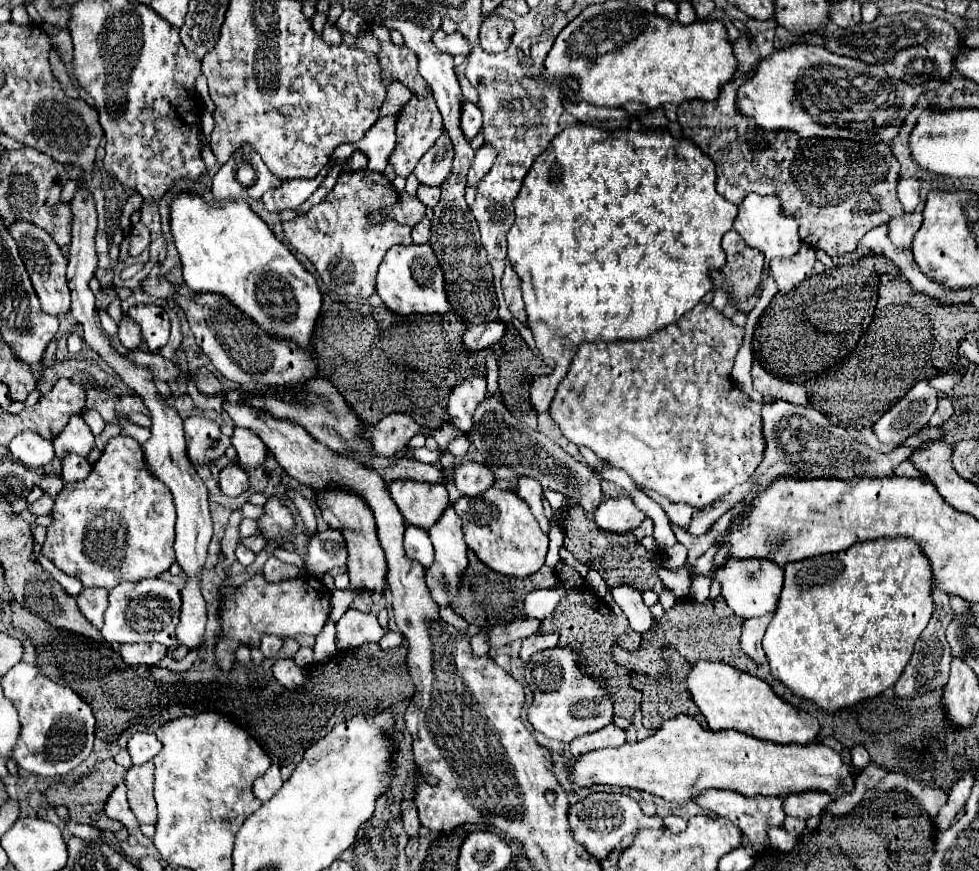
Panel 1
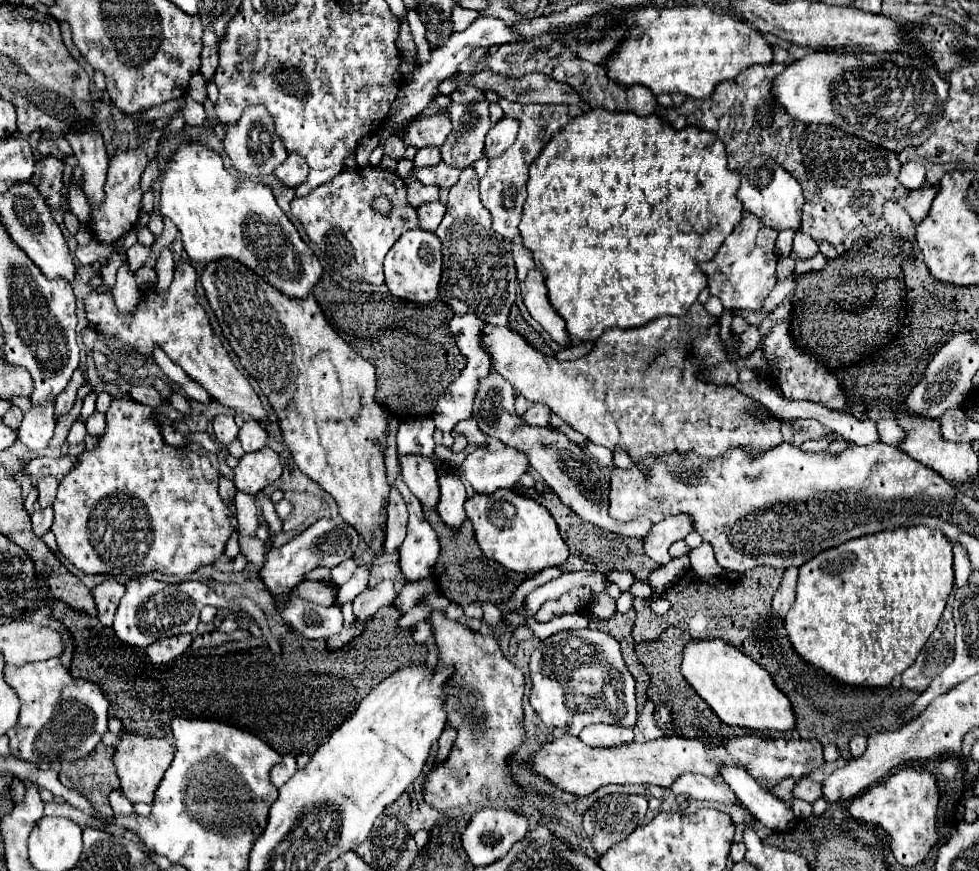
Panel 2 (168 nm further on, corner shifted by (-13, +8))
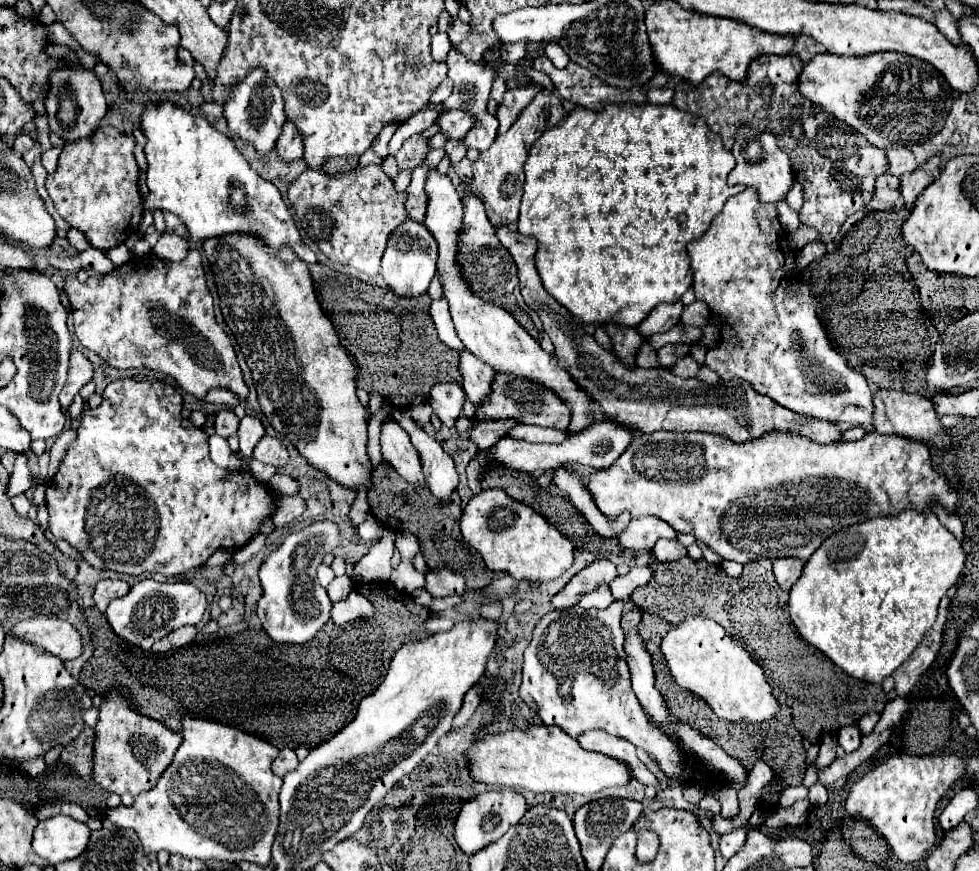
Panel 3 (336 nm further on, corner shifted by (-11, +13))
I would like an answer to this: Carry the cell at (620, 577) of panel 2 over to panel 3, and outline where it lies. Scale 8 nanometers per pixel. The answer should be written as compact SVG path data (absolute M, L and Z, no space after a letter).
M594 560L590 566L580 570L558 594L552 596L552 606L558 610L570 608L580 602L582 596L594 592L602 584L610 584L618 576L616 564L610 560Z

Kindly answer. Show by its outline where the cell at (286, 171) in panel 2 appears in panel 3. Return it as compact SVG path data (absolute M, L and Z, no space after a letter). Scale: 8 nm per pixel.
M284 124L282 128L282 134L276 142L276 152L278 152L278 158L286 164L294 162L294 160L300 160L304 156L304 146L302 146L302 138L298 134L298 130L292 126L292 124Z

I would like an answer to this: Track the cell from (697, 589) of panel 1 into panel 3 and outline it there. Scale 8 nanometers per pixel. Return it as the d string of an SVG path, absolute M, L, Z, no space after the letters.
M660 430L660 432L652 432L652 434L644 434L636 440L632 440L632 444L626 448L626 452L620 456L620 460L616 464L612 464L606 470L598 470L596 474L592 474L592 478L588 480L588 488L594 496L596 506L600 508L602 514L616 518L620 512L630 512L634 518L640 516L658 516L662 520L666 520L668 524L672 524L672 528L676 532L690 532L696 536L696 540L700 540L702 544L706 544L710 550L714 550L720 558L724 560L734 560L734 562L752 562L752 560L760 560L760 558L800 558L800 560L808 560L816 548L834 532L840 532L852 524L860 524L864 520L870 518L888 518L888 516L898 516L902 510L906 510L906 506L914 506L914 510L924 512L928 510L932 504L944 504L946 508L956 508L960 504L960 498L956 496L956 490L952 490L952 486L948 484L946 476L938 474L932 470L932 462L930 462L930 452L928 446L922 442L914 442L902 436L882 436L878 432L866 434L862 440L856 442L832 442L832 444L816 444L808 438L802 436L788 436L788 432L768 432L756 440L750 442L732 442L726 440L726 436L712 436L712 434L704 434L704 432L668 432L668 430Z

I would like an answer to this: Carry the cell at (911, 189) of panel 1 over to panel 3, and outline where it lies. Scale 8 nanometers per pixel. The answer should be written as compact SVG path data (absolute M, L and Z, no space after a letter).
M898 148L898 150L888 150L886 152L888 156L888 172L892 176L902 176L902 174L908 174L908 172L914 172L918 168L916 164L916 158L914 154L908 150L908 148Z

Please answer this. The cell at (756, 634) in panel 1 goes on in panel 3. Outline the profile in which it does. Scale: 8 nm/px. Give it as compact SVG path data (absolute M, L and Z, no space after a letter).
M798 558L774 560L774 576L776 576L776 582L780 584L780 588L790 590L794 586L794 582L800 578L802 568L804 568L804 562Z

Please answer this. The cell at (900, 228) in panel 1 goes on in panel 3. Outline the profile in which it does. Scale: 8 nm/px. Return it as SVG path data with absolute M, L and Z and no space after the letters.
M928 160L924 166L920 166L918 170L914 170L912 174L900 176L900 192L904 196L904 206L908 210L912 210L916 198L922 194L922 190L932 184L936 180L938 174L938 166L932 166L932 160Z

